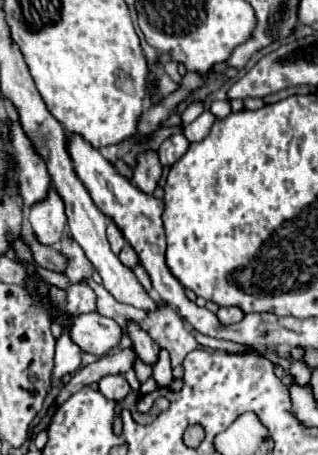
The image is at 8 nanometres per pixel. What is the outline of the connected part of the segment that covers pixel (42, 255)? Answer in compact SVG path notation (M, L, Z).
M31 235L25 237L25 243L29 245L29 251L33 255L33 261L39 265L39 267L45 267L49 271L57 271L57 273L63 273L65 271L65 265L67 265L67 259L55 251L53 247L49 245L43 245L39 243L37 239L33 239Z

